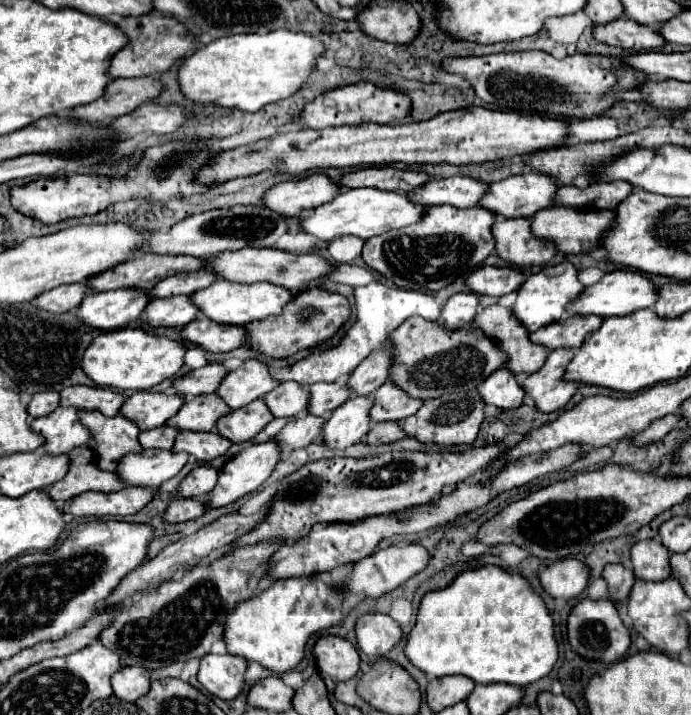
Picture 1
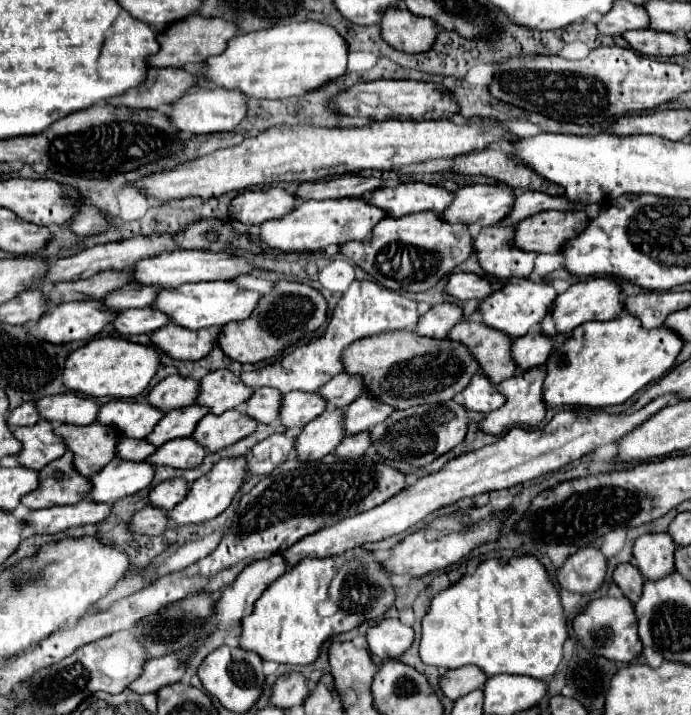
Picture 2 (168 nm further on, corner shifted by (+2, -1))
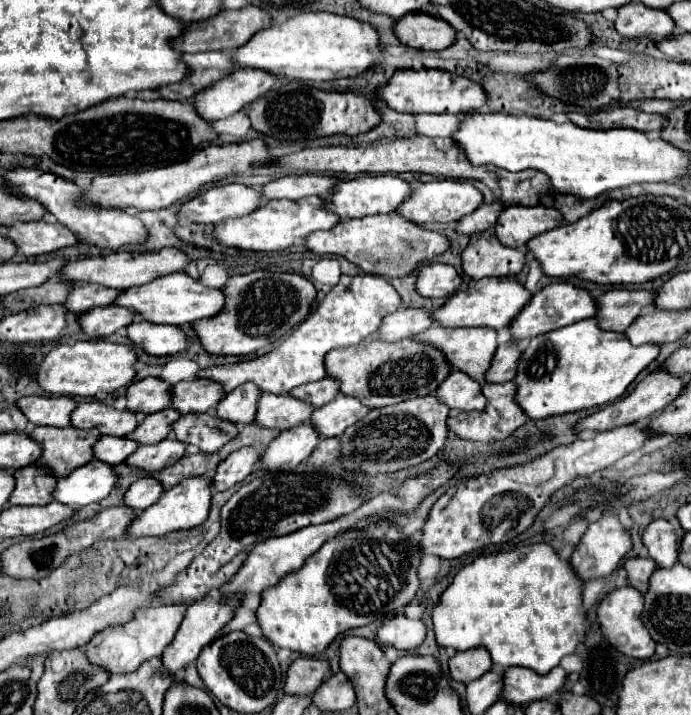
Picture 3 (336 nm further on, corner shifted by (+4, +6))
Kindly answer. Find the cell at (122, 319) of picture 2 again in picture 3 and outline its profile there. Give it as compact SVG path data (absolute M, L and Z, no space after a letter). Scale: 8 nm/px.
M108 305L108 307L96 307L92 311L86 311L80 315L82 331L90 339L104 339L118 329L128 327L132 321L136 321L136 313L132 309L120 307L120 305Z

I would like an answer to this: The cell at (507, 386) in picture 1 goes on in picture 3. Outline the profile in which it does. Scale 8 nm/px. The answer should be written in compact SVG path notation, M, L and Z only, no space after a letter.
M452 371L444 383L440 383L436 397L446 403L450 409L484 409L486 397L482 395L482 385L476 383L470 375L464 371Z

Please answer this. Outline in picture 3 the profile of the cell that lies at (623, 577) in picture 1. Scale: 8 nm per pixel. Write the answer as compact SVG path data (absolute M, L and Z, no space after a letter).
M630 557L624 563L624 569L628 573L628 583L638 589L640 593L644 593L648 589L648 579L652 575L652 571L656 569L656 563L652 559L640 559L640 557Z

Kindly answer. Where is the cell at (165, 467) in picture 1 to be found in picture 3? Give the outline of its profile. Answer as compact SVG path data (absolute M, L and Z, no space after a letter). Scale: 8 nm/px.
M92 459L90 463L72 471L66 479L58 481L54 499L78 509L108 497L110 491L118 485L118 481L120 475L116 473L114 465L100 459Z

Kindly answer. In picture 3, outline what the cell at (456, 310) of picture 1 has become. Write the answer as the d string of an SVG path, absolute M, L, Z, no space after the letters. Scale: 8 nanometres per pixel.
M402 307L400 311L388 315L380 327L380 339L382 341L400 341L406 337L414 337L428 327L432 327L432 311L430 309L414 309L414 307Z

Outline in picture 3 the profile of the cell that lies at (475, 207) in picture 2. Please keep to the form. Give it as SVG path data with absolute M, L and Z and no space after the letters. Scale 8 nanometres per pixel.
M444 179L444 181L432 181L424 183L418 189L414 189L412 197L400 205L400 213L406 219L414 219L420 225L428 223L458 223L462 217L474 213L484 203L484 195L468 181L456 181L456 179Z

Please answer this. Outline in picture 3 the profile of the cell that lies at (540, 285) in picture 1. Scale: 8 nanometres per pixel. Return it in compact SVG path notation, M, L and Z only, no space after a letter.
M484 277L470 283L466 291L460 291L454 297L450 297L434 313L434 319L444 327L492 327L500 331L512 325L512 321L530 303L530 299L532 299L532 291L528 291L524 283L518 281L516 277L504 277L504 279Z

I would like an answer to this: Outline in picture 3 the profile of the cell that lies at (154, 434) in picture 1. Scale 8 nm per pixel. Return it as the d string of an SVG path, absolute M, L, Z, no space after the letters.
M102 435L102 439L98 439L94 445L94 457L104 459L106 463L118 465L118 463L126 461L136 449L138 449L138 443L132 439Z

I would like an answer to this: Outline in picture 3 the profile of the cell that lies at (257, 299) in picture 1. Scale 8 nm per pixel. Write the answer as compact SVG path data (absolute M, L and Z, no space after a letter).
M172 273L160 279L154 279L140 287L130 287L124 293L118 295L116 305L128 307L142 315L150 323L164 323L164 325L184 325L184 323L196 323L204 317L218 315L224 309L226 295L222 289L214 289L208 285L202 285L198 279L192 279L186 273Z

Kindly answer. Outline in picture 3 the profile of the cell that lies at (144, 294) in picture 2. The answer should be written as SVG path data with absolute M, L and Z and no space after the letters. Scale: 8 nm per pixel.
M84 283L68 295L68 301L64 305L72 313L86 313L94 307L112 305L120 293L122 293L120 289L110 289L110 287L96 285L96 283Z

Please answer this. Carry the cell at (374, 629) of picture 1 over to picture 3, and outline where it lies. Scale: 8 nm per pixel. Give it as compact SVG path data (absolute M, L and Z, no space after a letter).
M396 615L388 621L384 621L378 627L376 639L380 645L390 645L396 649L404 649L404 651L412 651L416 649L426 637L426 627L422 621L412 621L404 615Z

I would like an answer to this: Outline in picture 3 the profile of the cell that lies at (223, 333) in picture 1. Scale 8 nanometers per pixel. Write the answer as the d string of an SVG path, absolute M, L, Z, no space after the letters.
M134 321L128 325L128 337L150 355L176 355L190 347L190 339L180 327L156 325L150 321Z

